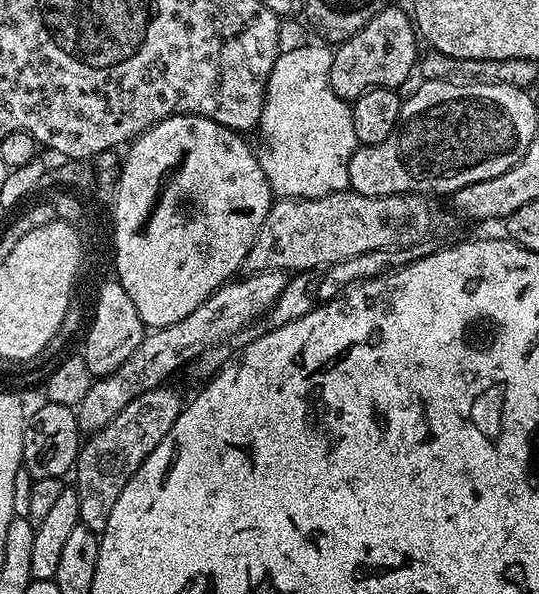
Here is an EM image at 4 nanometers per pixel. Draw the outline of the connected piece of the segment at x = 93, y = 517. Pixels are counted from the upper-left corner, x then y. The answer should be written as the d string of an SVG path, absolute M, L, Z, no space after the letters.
M169 387L151 389L138 399L126 403L106 427L91 434L81 444L80 454L74 466L74 488L78 495L78 511L80 524L85 525L97 535L103 533L106 523L110 523L110 511L114 511L114 503L118 495L122 495L122 487L130 483L130 479L142 467L142 463L162 443L162 439L174 427L182 408L182 400Z

